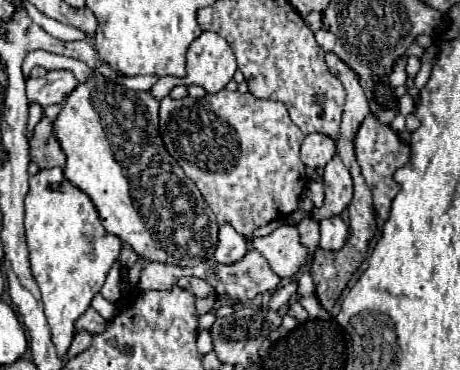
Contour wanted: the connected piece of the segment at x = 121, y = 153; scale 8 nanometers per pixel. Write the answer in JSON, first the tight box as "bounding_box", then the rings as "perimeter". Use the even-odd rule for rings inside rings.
{"bounding_box":[52,72,218,268],"perimeter":[[[96,72],[88,82],[78,84],[76,90],[68,94],[52,124],[56,140],[66,156],[64,176],[90,196],[98,208],[104,228],[150,262],[192,268],[214,258],[214,248],[218,244],[218,222],[194,182],[164,148],[158,132],[158,108],[160,100],[152,98],[150,92],[122,88],[118,82],[106,80]]]}

